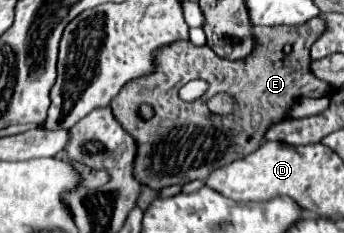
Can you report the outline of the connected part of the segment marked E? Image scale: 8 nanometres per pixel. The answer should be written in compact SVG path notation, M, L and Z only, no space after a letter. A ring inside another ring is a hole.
M312 18L302 26L252 26L254 50L240 60L224 60L208 46L194 46L190 40L162 46L162 50L154 56L154 70L142 78L134 78L134 82L128 82L110 104L112 114L138 146L134 158L134 178L152 190L204 180L212 170L254 152L264 140L268 126L284 120L286 110L296 98L326 96L326 82L316 80L310 72L310 46L322 30L324 24L320 18ZM284 44L292 44L290 54L282 52ZM192 78L202 78L210 84L206 100L192 104L180 100L178 90ZM220 92L234 98L234 112L230 116L208 118L206 102ZM142 102L150 104L156 110L156 116L142 120L138 116L138 106Z

